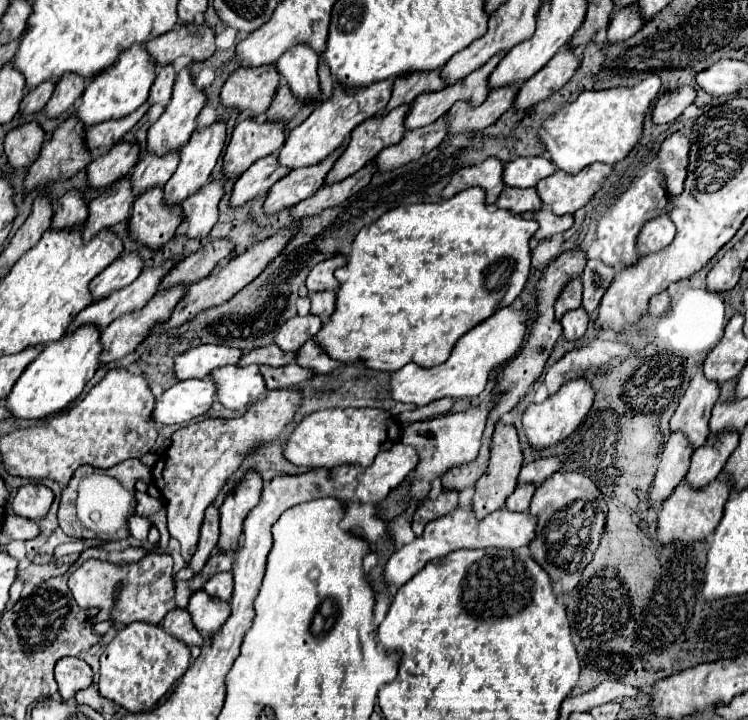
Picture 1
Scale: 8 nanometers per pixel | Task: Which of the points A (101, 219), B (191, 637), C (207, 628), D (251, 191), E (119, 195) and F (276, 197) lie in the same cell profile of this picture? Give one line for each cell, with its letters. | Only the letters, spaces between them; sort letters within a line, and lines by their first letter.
A E
B
C
D
F

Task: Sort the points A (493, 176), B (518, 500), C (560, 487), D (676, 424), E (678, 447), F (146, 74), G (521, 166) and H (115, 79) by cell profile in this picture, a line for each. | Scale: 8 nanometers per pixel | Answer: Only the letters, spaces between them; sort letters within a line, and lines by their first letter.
A
B
C
D
E
F H
G

